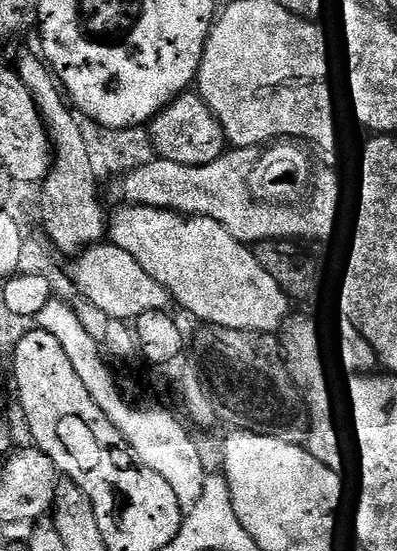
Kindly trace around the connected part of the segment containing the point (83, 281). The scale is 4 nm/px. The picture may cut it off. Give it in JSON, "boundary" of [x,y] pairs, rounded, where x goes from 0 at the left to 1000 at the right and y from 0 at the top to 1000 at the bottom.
{"boundary":[[[254,437],[212,450],[179,472],[181,514],[189,534],[204,535],[227,554],[242,554],[277,575],[330,583],[370,564],[408,564],[426,555],[428,537],[411,528],[353,481],[277,437]]]}

